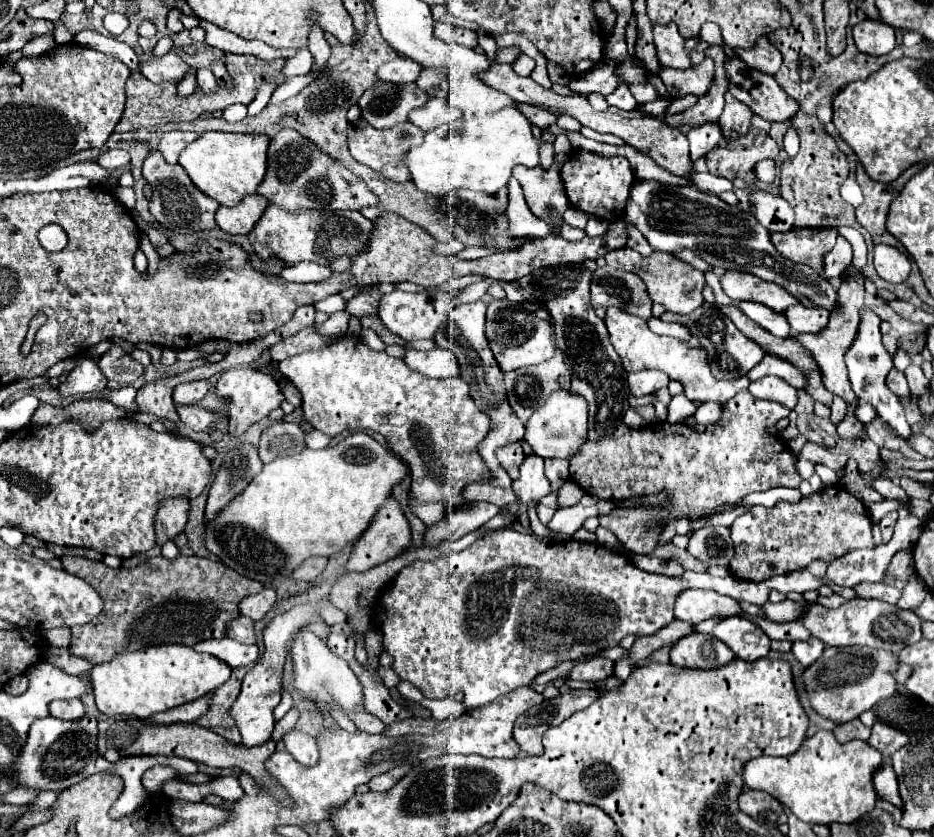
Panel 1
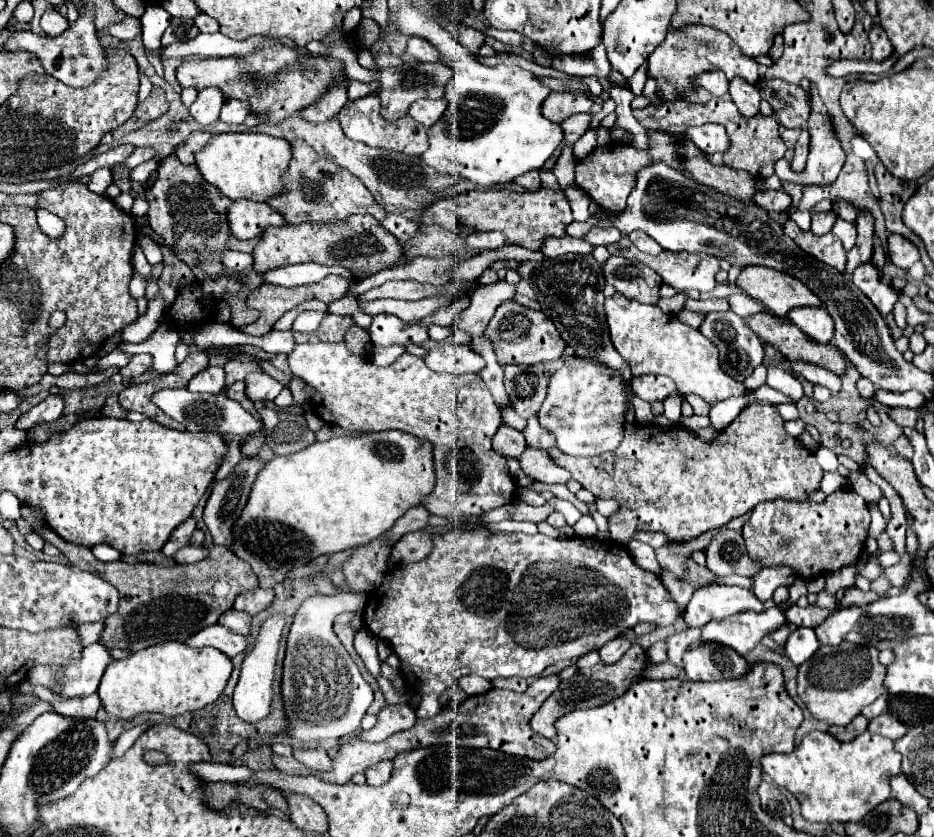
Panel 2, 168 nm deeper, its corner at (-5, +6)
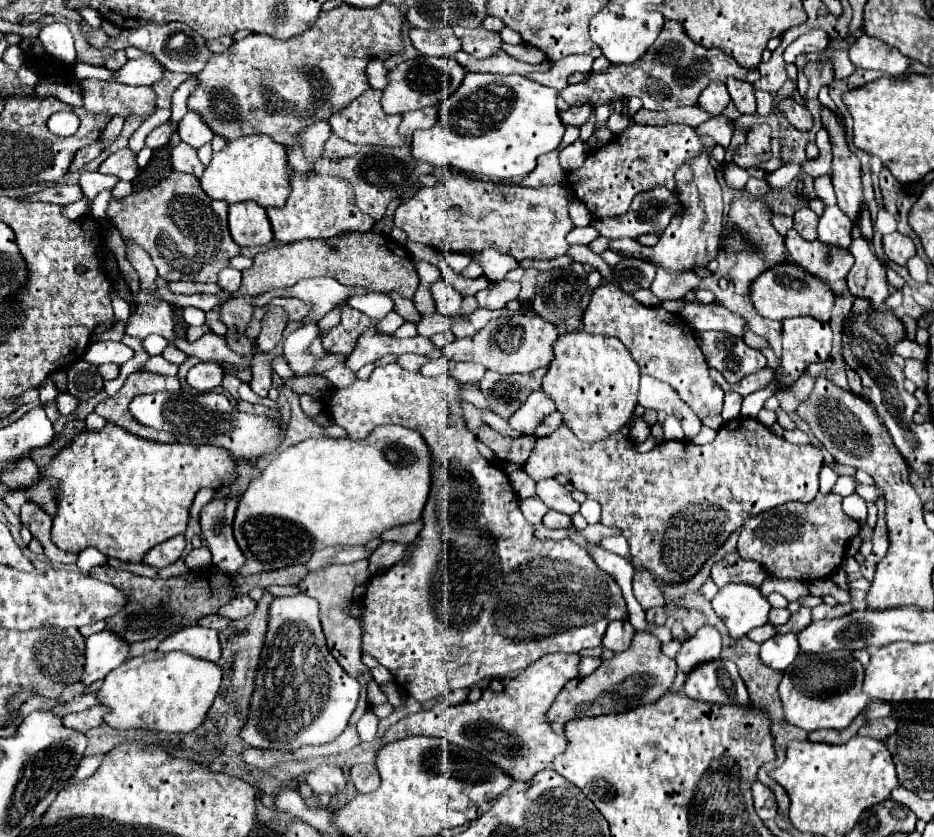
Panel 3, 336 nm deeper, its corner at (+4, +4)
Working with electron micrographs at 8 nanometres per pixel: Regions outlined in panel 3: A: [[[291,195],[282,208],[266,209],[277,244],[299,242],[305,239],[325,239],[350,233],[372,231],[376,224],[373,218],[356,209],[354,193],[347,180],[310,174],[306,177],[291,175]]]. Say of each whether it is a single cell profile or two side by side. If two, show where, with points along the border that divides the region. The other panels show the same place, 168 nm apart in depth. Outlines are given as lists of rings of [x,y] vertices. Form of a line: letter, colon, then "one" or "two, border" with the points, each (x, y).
A: one

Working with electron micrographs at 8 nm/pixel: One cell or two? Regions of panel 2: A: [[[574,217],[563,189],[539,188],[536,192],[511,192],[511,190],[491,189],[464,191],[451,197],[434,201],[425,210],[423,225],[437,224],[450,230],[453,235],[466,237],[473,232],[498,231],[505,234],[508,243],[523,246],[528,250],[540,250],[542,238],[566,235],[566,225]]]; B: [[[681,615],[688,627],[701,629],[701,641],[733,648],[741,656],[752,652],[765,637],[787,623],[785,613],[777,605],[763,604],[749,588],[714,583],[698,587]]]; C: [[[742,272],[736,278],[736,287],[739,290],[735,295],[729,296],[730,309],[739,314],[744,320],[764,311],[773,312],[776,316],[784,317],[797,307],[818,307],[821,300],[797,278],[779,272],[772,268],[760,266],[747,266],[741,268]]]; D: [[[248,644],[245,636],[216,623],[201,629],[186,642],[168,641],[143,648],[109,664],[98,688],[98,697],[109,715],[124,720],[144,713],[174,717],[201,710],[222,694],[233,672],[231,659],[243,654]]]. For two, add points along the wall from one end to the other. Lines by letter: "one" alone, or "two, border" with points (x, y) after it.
A: one
B: two, border (765, 604), (760, 611), (747, 609), (729, 615), (724, 619), (712, 619), (701, 629)
C: two, border (739, 292), (747, 293), (767, 310)
D: two, border (186, 641), (195, 647), (215, 647), (231, 658)

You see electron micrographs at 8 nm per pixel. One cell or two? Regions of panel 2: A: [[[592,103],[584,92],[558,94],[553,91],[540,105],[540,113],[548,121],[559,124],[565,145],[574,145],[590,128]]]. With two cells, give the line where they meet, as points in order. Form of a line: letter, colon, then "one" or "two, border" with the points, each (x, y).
A: two, border (588, 112), (572, 114), (558, 123)

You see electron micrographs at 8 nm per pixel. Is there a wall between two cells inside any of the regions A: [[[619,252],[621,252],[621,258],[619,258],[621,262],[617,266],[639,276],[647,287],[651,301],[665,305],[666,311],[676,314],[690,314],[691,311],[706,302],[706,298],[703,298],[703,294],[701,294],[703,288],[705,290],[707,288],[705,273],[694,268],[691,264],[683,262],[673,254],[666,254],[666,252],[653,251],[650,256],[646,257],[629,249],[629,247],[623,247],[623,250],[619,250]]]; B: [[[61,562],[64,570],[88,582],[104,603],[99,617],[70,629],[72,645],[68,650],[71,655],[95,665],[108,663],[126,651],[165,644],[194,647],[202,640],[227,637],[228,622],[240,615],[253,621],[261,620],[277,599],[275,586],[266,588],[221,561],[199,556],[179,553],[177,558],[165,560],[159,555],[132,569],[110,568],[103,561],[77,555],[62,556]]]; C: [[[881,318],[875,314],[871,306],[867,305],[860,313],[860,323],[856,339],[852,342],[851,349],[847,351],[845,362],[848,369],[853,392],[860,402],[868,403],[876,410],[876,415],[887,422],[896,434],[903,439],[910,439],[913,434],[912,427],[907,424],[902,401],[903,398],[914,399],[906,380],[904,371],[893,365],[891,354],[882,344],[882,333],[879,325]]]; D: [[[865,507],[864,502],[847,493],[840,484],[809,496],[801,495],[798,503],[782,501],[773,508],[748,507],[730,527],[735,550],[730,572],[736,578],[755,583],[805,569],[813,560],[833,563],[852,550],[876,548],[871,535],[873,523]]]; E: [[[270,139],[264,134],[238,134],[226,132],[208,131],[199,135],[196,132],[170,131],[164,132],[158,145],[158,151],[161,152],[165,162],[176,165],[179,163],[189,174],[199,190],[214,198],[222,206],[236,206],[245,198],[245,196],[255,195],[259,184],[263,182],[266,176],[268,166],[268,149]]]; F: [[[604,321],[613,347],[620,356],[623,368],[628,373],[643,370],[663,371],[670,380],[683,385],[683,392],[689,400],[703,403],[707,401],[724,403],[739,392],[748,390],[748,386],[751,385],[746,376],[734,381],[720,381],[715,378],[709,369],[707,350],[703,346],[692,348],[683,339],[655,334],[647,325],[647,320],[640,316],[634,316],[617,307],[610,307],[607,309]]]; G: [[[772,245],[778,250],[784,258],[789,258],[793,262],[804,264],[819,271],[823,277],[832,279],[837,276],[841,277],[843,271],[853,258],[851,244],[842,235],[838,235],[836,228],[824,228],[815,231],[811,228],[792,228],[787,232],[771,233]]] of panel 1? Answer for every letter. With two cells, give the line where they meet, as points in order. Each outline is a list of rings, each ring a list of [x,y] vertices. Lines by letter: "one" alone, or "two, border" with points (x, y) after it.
A: one
B: two, border (264, 588), (247, 595), (237, 605), (240, 614)
C: two, border (894, 365), (889, 370), (885, 382), (901, 399)
D: one
E: two, border (200, 135), (178, 155), (178, 162)
F: one
G: two, border (838, 235), (835, 238), (834, 245), (822, 259), (822, 272)

